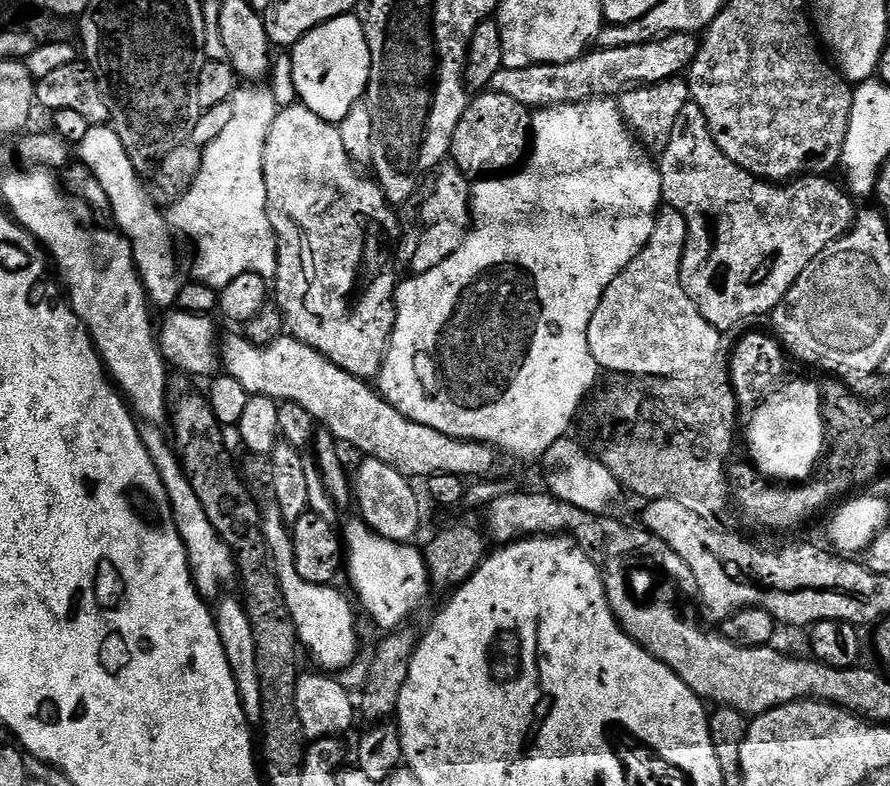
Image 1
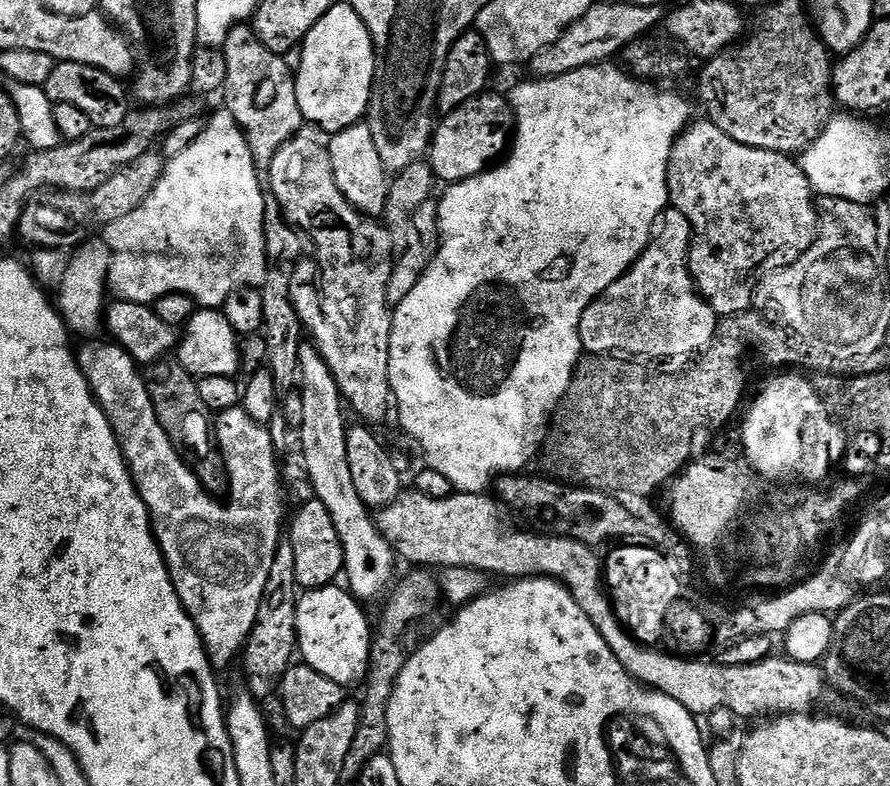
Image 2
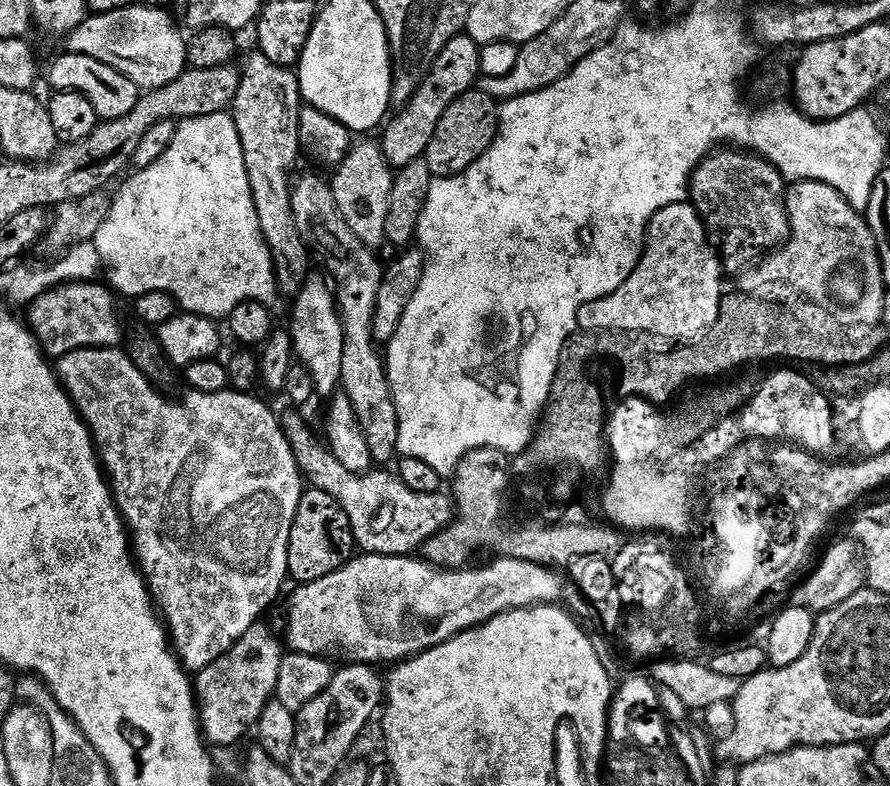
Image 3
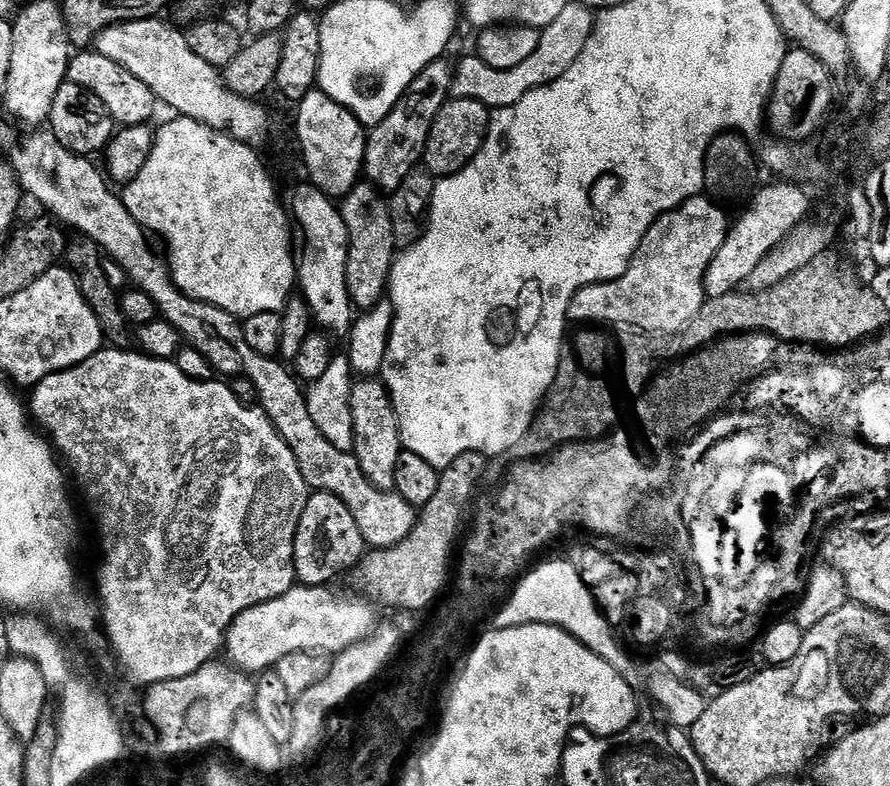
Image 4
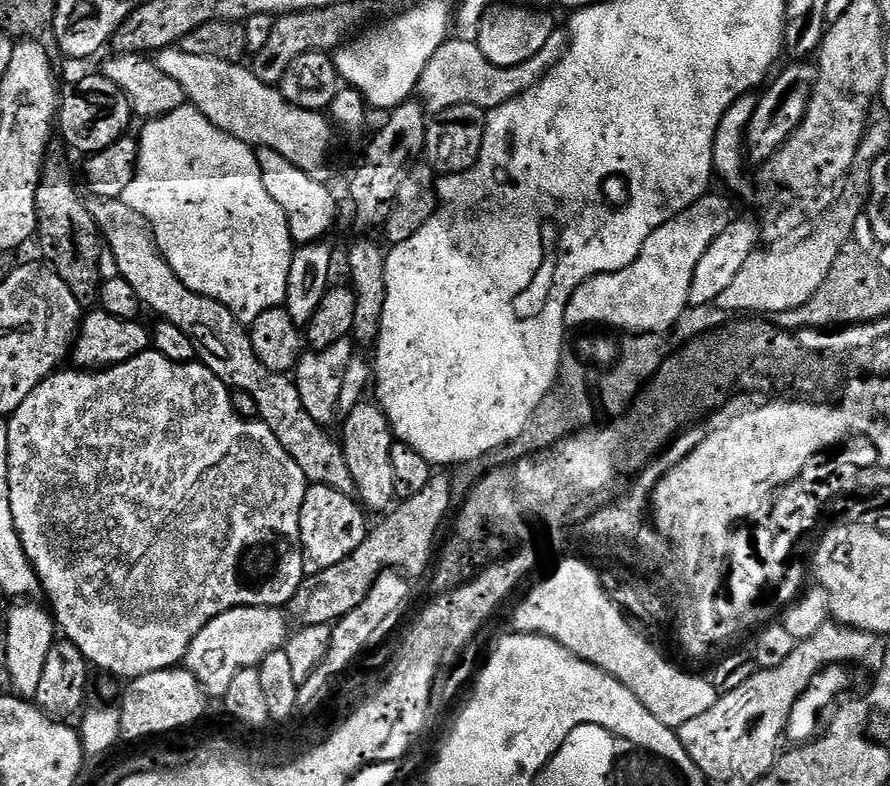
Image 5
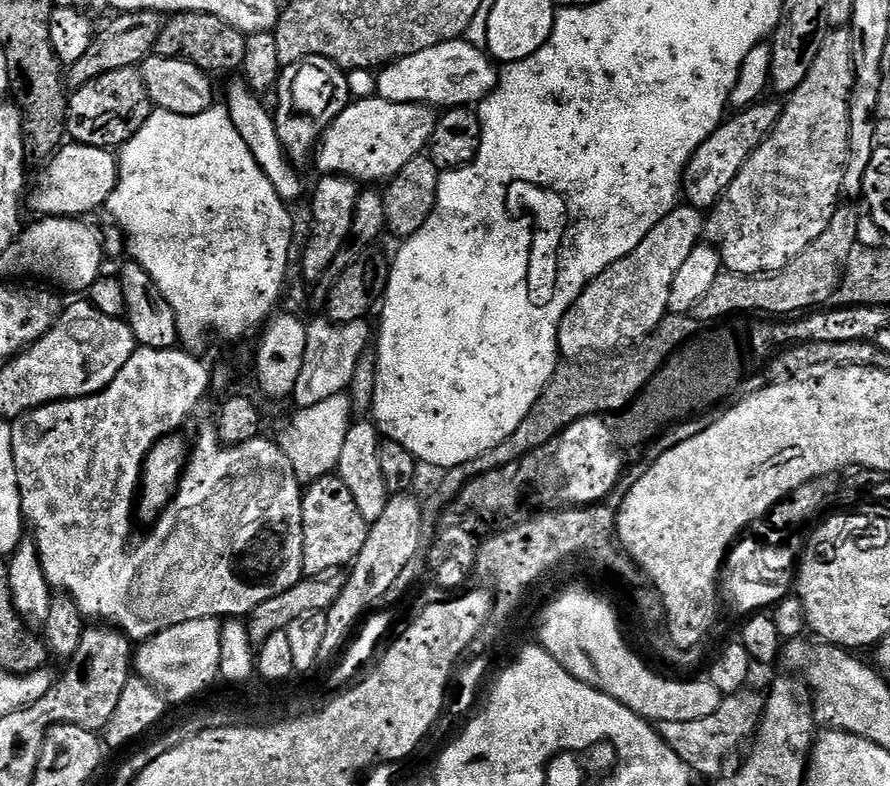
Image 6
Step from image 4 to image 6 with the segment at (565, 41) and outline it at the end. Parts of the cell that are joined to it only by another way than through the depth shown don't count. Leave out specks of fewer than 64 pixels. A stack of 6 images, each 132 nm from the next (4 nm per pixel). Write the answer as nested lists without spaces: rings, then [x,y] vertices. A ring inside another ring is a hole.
[[[466,39],[442,42],[413,56],[401,56],[379,69],[376,96],[395,104],[427,104],[436,110],[479,105],[496,89],[498,68],[487,51],[468,44]]]

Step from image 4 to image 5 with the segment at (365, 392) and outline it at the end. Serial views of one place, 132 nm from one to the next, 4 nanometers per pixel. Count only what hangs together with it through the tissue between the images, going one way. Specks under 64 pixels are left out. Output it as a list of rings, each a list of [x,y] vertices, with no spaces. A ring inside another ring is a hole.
[[[361,402],[344,417],[342,447],[346,466],[350,466],[350,478],[354,478],[359,503],[369,513],[384,514],[397,503],[394,494],[394,473],[390,466],[390,450],[394,443],[392,427],[379,403]]]

